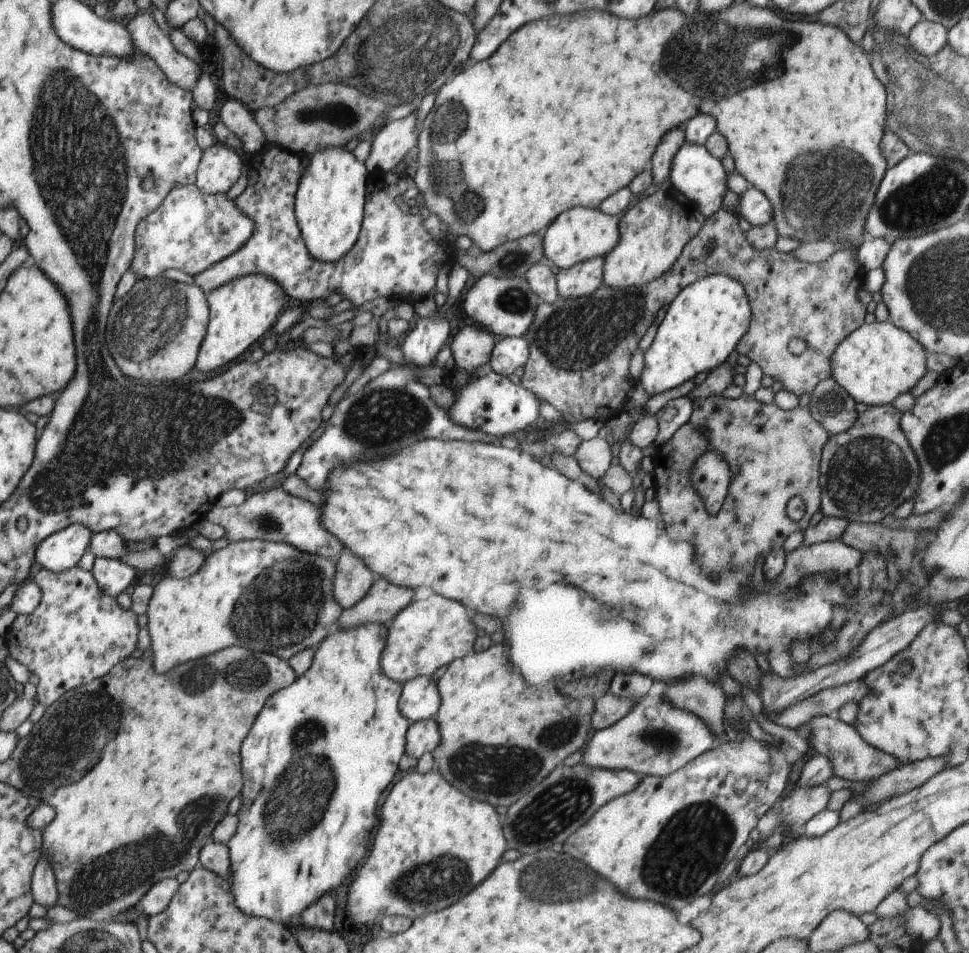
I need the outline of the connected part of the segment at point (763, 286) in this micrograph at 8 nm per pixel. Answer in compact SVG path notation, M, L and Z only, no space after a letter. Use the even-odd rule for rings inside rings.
M721 209L720 211L716 211L712 216L705 219L705 223L698 231L698 234L693 236L686 243L686 246L682 249L680 256L670 267L670 270L667 270L662 276L659 276L657 279L651 280L642 286L623 289L612 288L602 284L602 286L598 287L592 294L590 294L590 296L576 298L559 297L559 299L555 300L552 304L548 304L546 301L540 301L535 310L535 316L531 325L527 328L526 332L524 332L524 337L528 341L529 346L529 359L523 366L525 368L525 374L521 378L521 385L526 388L526 390L532 391L537 398L546 400L546 402L552 404L552 406L560 412L561 418L568 423L590 420L590 418L608 422L609 419L627 411L629 394L637 383L630 376L629 362L631 361L631 356L637 351L638 343L642 340L642 336L646 334L646 330L650 328L652 321L656 318L658 312L660 312L660 308L662 308L662 306L668 306L685 286L692 284L695 280L711 275L712 273L726 273L728 276L734 277L743 284L753 312L749 322L750 328L737 344L737 352L742 356L747 356L752 362L758 364L763 370L763 374L769 374L775 381L780 382L784 390L794 392L798 397L802 396L802 394L811 394L814 388L816 388L823 380L826 380L826 378L831 376L831 357L833 356L836 347L851 332L854 332L864 324L865 316L867 314L866 306L862 305L860 300L858 300L858 291L860 288L862 289L863 270L859 261L854 260L853 254L855 250L852 250L852 248L840 249L830 256L828 260L816 264L800 261L791 252L780 252L775 246L769 249L764 249L760 252L747 241L746 233L742 232L738 226L739 219L740 217L731 210ZM791 338L803 338L804 342L806 342L806 351L800 354L800 356L795 356L788 351L787 344L790 342Z

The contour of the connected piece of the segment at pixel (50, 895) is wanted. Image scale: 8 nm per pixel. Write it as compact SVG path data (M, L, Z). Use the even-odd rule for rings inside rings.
M43 852L33 872L32 889L35 902L48 905L49 908L56 905L59 897L57 880L51 862Z

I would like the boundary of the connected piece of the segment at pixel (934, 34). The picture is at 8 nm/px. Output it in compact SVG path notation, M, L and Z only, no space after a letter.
M922 18L912 27L908 37L911 54L929 57L944 48L947 43L947 28L943 24Z

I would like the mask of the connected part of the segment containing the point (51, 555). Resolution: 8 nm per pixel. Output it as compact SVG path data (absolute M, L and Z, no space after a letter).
M74 522L50 535L38 546L37 561L52 572L62 572L72 566L76 567L86 548L91 546L93 536L94 532L86 525Z

